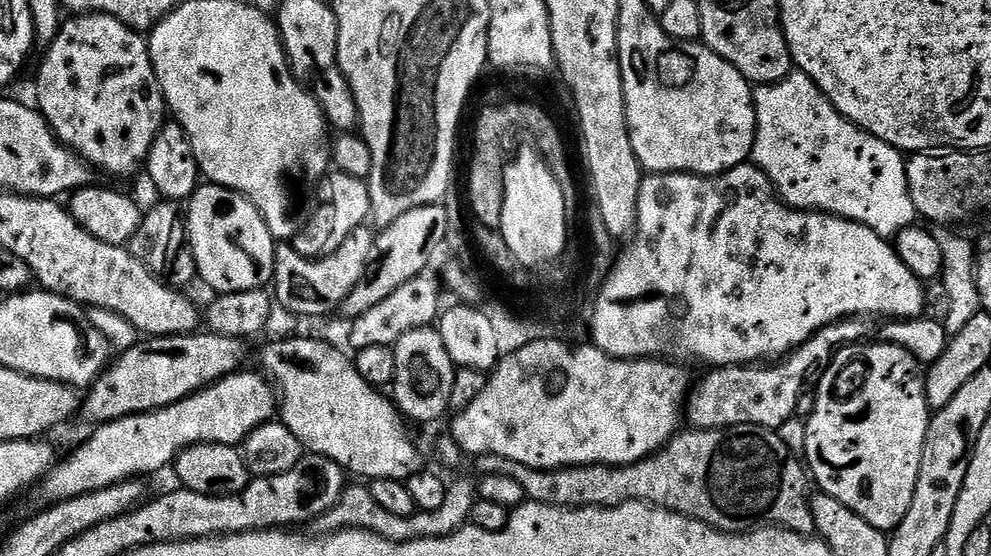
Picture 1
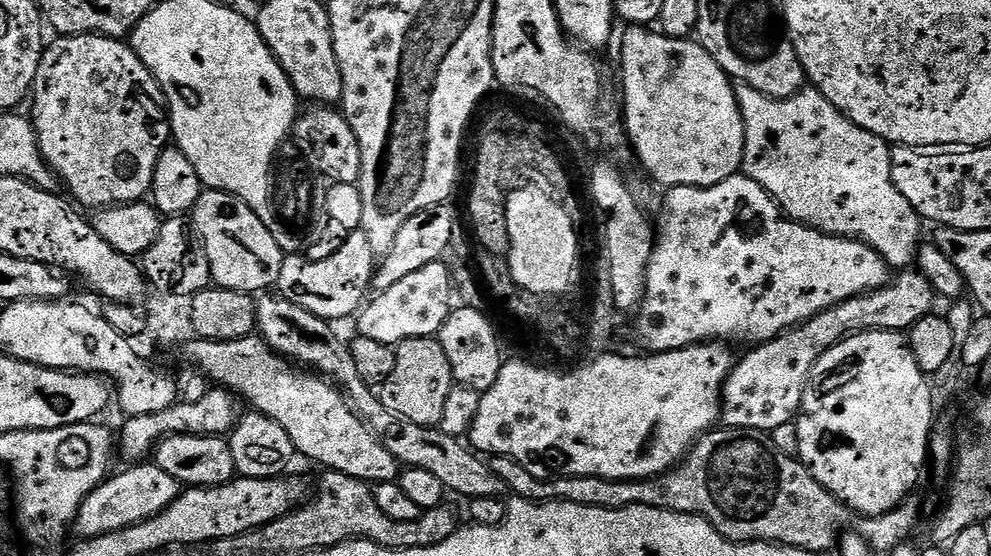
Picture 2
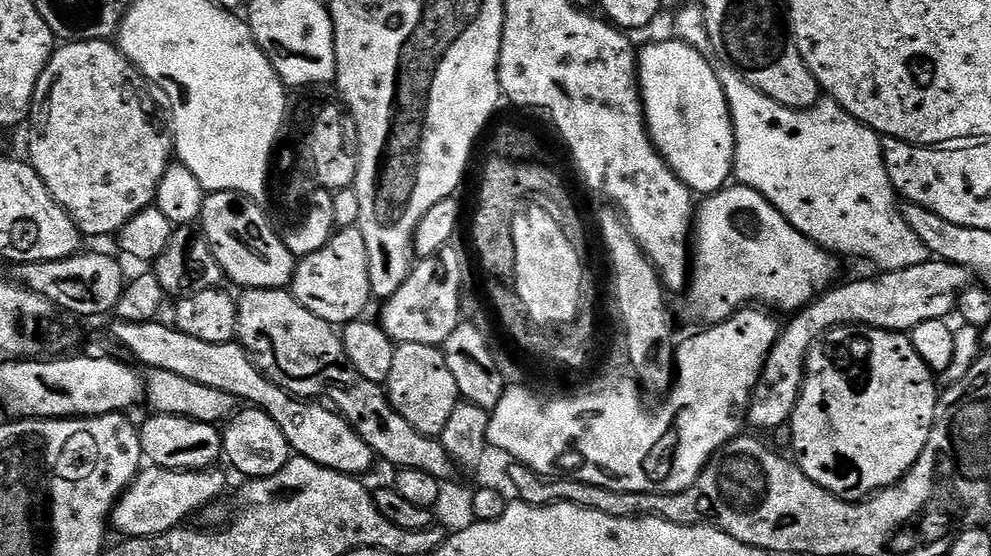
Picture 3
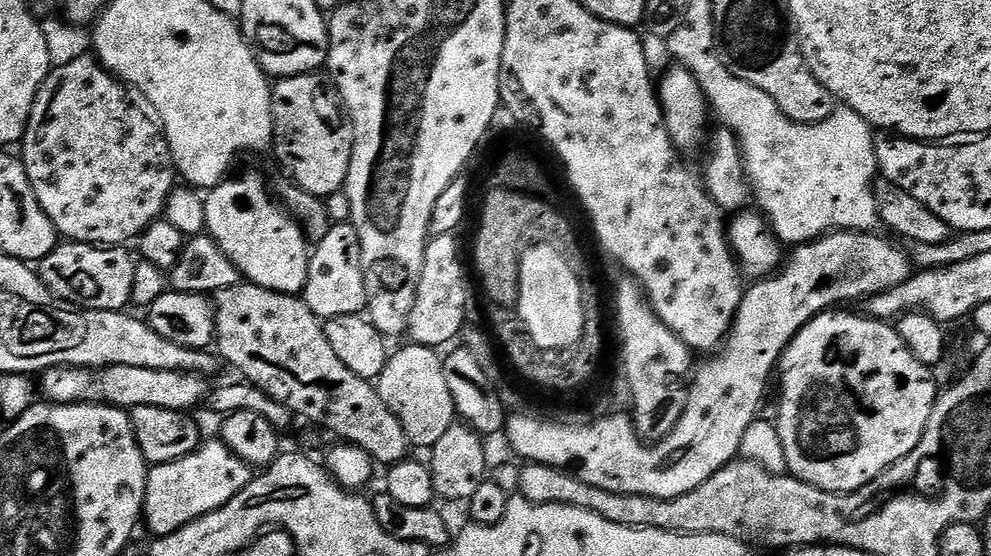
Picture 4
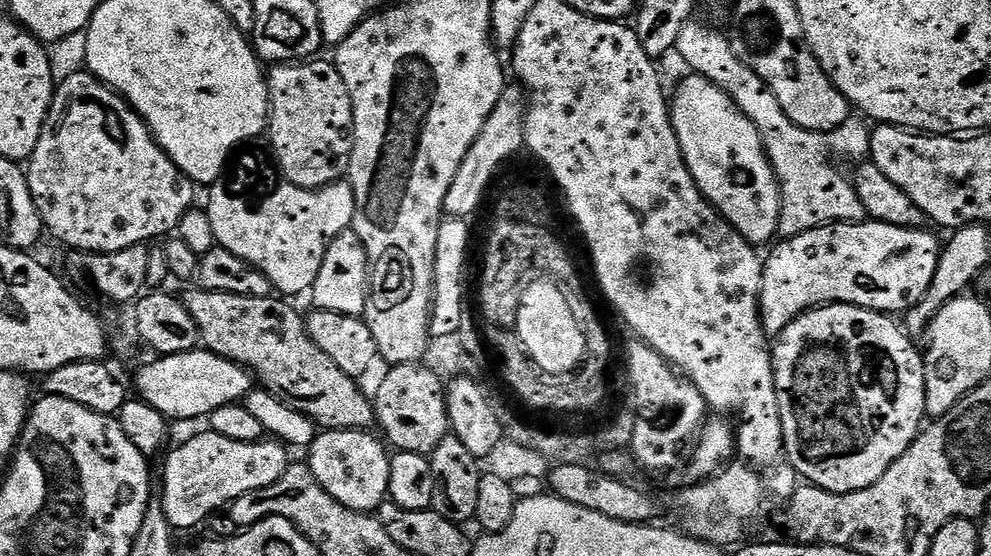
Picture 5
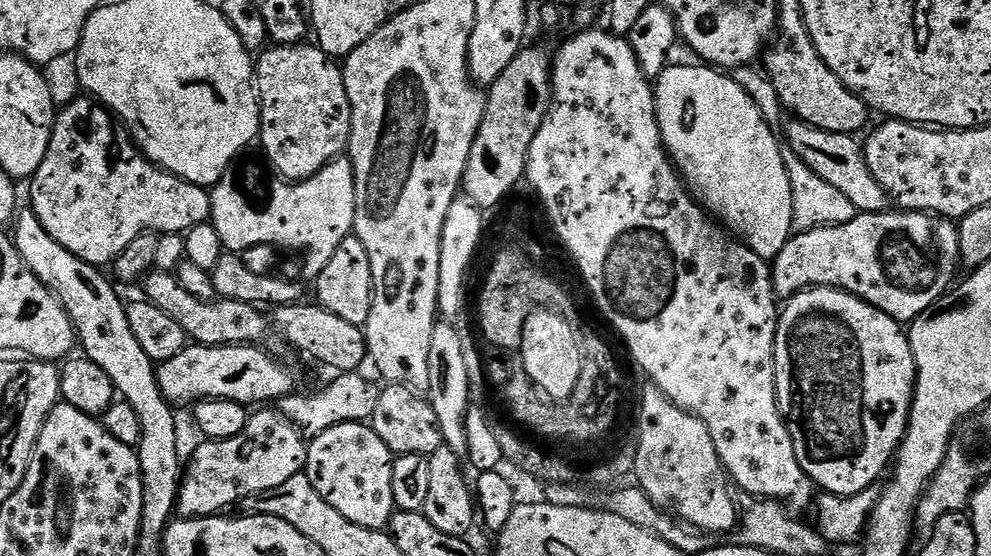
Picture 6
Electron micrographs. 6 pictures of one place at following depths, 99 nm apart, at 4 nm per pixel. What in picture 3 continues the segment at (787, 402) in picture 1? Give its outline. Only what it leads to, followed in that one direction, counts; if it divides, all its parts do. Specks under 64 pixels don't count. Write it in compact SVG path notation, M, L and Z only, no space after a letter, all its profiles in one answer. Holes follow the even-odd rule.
M935 258L922 262L922 266L906 266L906 270L893 272L881 271L879 275L869 280L852 280L849 284L837 283L791 317L792 325L789 328L787 325L774 342L760 380L752 391L747 419L751 427L753 424L768 432L783 424L785 427L791 421L796 403L800 401L800 389L804 387L804 364L808 360L808 351L827 332L859 326L901 334L911 333L919 324L944 320L951 312L953 315L957 311L961 292L970 284L967 268Z

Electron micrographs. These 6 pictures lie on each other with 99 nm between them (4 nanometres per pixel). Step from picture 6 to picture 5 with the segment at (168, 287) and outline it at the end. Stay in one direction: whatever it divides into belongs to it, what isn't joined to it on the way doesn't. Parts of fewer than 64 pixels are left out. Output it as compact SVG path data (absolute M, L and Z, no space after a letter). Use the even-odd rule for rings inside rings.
M192 286L182 296L194 326L200 331L200 344L214 354L248 369L258 381L259 387L272 392L285 404L306 414L324 430L368 430L376 424L376 409L373 401L359 388L353 377L347 376L323 350L314 346L314 338L308 336L308 325L303 315L299 316L291 308L289 301L275 295L266 298L250 298L246 294L222 294L221 292L204 292L199 286Z

